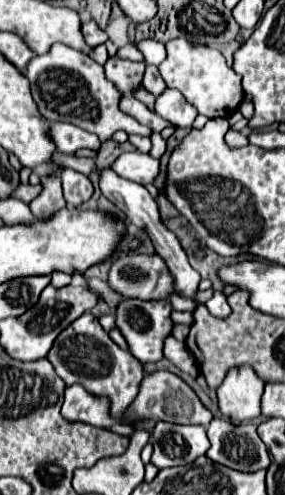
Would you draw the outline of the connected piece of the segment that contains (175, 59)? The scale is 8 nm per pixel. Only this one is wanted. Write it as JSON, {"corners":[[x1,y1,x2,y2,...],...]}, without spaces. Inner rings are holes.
{"corners":[[173,39,167,43,167,59,159,65,159,71,167,87,181,91,181,95,191,105,195,105,201,115,207,115,209,119,231,117,245,97,241,87,241,75,237,75,225,63,223,55,203,45,195,47,187,39]]}

